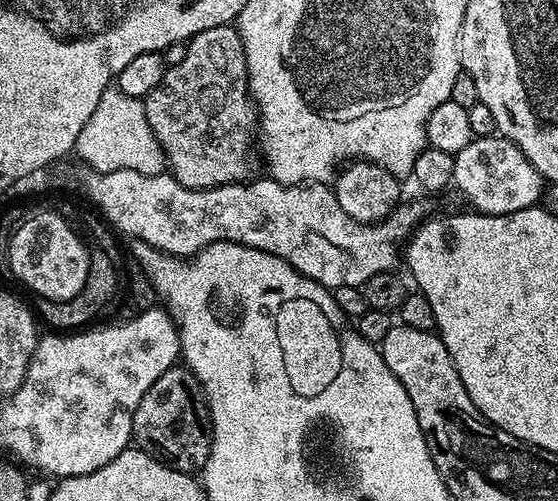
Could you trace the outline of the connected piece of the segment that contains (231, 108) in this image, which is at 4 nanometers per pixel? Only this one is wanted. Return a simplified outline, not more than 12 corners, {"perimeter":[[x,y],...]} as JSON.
{"perimeter":[[233,24],[144,97],[188,188],[254,175],[259,113]]}

